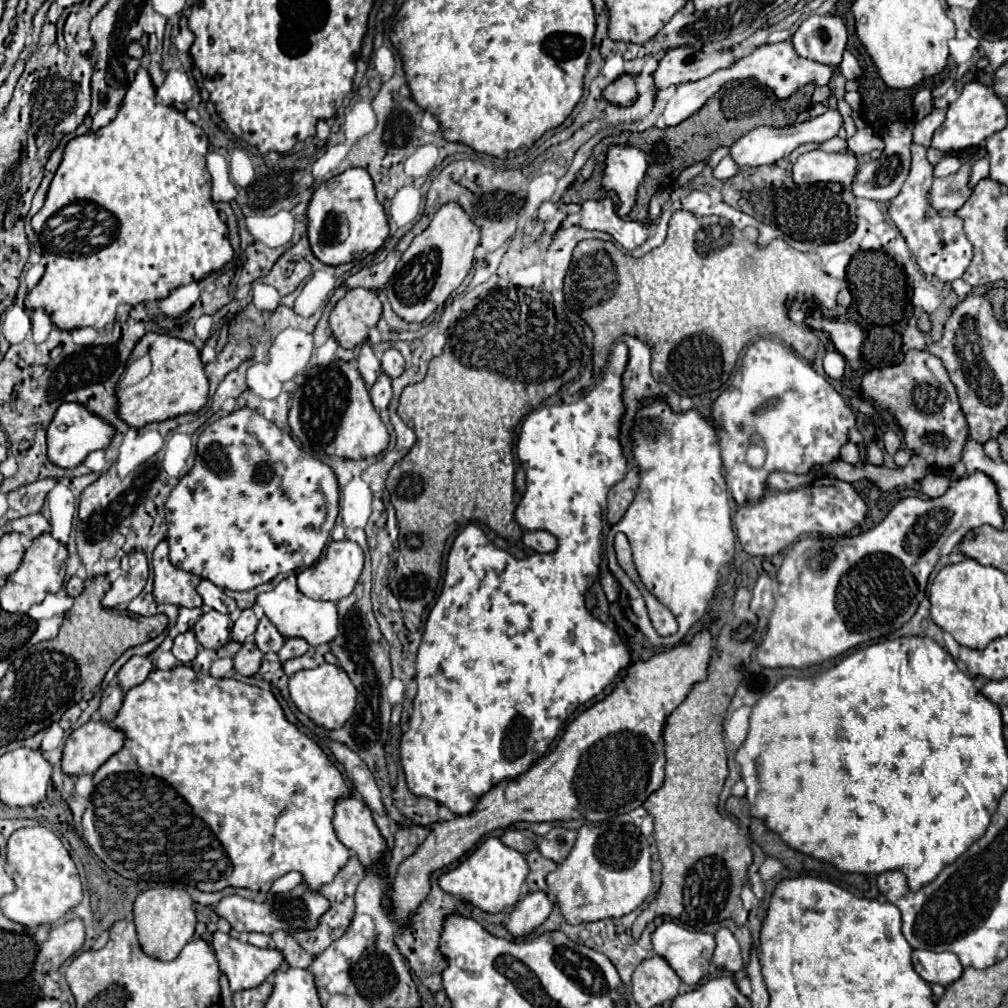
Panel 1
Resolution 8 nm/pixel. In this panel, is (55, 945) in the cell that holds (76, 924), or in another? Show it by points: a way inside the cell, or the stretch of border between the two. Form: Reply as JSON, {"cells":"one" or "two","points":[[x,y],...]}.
{"cells":"one","points":[[67,939]]}

